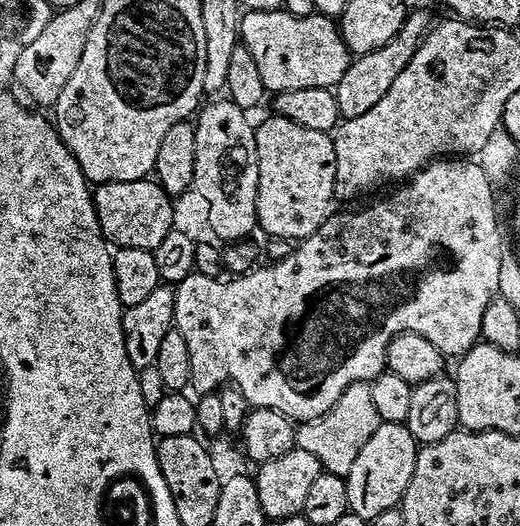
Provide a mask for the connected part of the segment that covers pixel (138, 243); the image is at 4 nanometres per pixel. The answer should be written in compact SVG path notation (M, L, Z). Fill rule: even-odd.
M154 179L133 182L109 182L94 189L95 213L108 245L115 248L149 248L161 246L173 224L172 197Z

